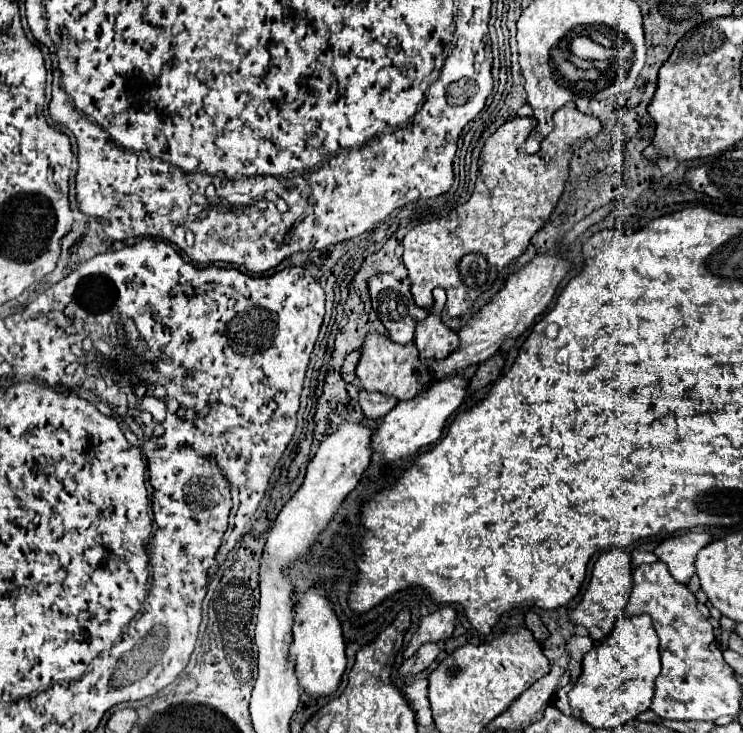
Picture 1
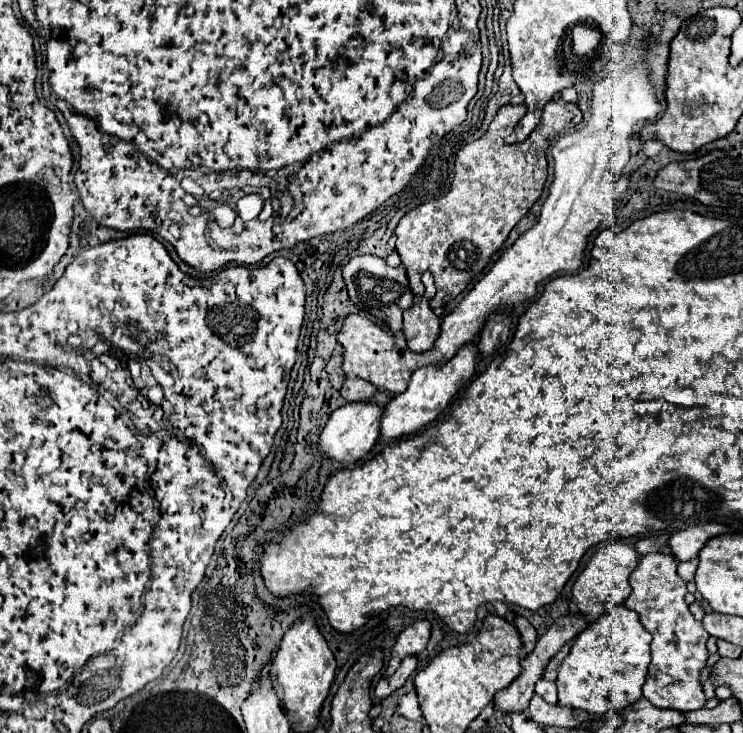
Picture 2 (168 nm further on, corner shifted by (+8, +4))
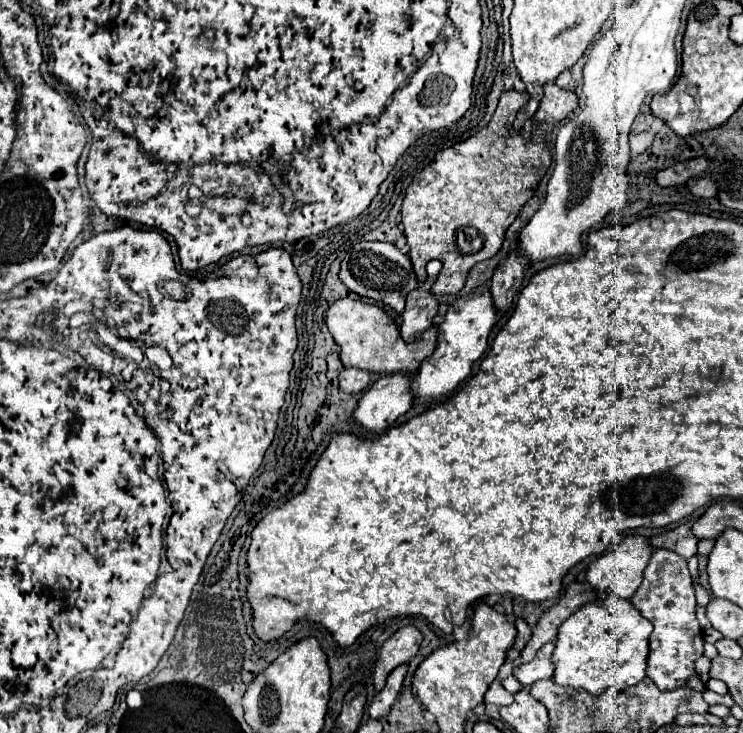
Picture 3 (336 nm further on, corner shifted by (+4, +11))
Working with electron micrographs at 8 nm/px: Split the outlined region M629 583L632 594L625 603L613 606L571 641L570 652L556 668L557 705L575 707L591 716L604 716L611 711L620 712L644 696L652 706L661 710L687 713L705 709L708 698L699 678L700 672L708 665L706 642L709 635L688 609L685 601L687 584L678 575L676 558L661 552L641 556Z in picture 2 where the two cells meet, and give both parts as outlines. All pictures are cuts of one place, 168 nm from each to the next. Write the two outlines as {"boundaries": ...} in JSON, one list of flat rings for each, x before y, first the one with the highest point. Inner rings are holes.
{"boundaries":[[[651,552,639,558,636,569,629,578,632,594,628,596,623,605,632,611,637,611,639,622,644,629,650,633,651,662,648,667,647,676,642,686,642,696,648,699,652,706,659,707,661,710,677,710,682,712,697,711,705,709,707,696,704,695,703,685,700,684,700,672,706,669,709,652,706,642,709,639,704,626,690,613,688,603,685,601,686,583,677,572,677,560,673,555]],[[623,604,613,606,571,641,570,652,556,668,557,705,604,716,638,701,651,662,650,642,652,637,639,622,637,611]]]}

